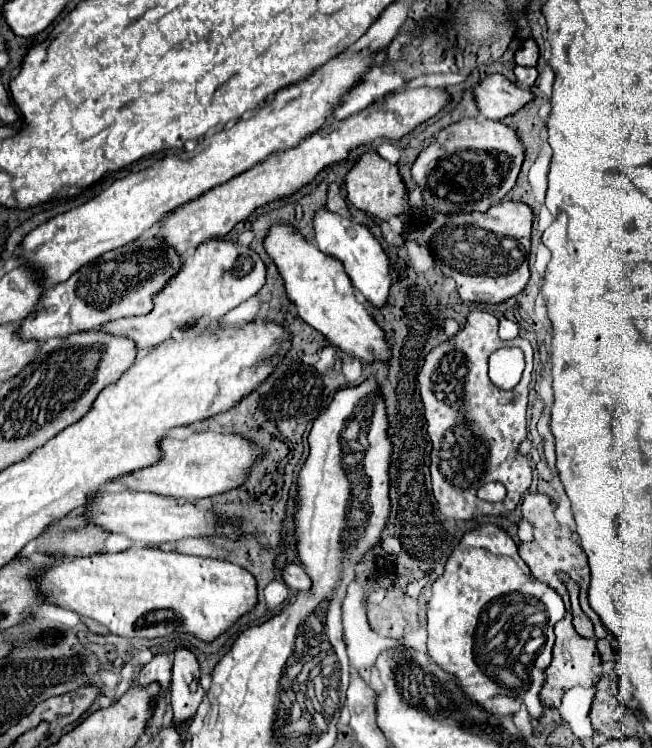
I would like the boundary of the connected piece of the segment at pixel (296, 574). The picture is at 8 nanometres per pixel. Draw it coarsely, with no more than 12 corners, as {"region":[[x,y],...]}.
{"region":[[300,563],[286,565],[282,577],[292,591],[310,591]]}

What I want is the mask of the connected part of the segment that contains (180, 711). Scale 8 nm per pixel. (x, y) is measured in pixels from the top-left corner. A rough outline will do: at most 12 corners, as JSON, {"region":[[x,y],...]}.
{"region":[[174,653],[172,725],[190,723],[204,691],[196,655]]}

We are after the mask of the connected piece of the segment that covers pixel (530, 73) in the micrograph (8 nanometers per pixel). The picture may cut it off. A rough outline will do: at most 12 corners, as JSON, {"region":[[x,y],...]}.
{"region":[[534,67],[514,69],[516,81],[524,87],[532,87],[538,79]]}

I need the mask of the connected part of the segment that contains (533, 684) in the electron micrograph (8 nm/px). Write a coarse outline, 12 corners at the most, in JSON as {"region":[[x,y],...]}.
{"region":[[466,533],[428,655],[486,713],[544,713],[566,609],[508,533]]}

